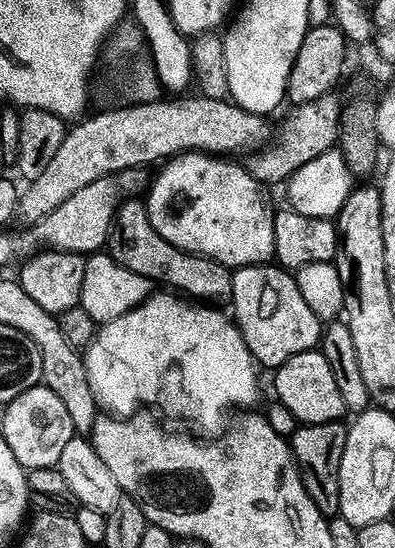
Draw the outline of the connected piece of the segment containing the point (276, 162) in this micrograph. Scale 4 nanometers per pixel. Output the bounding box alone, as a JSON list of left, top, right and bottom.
[245,93,341,184]

